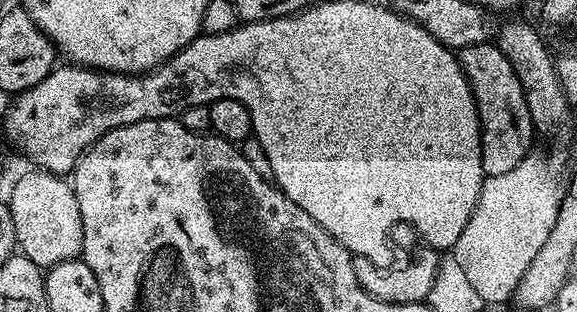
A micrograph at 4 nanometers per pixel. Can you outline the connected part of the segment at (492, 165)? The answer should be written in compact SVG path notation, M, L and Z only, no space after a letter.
M494 41L482 42L467 46L458 51L457 57L465 72L475 103L479 112L481 132L481 160L483 173L488 178L499 176L501 172L509 172L527 154L532 153L531 146L537 139L537 131L529 116L529 104L525 100L525 91L521 88L521 80L517 80L517 72L513 72L513 64L501 52Z

